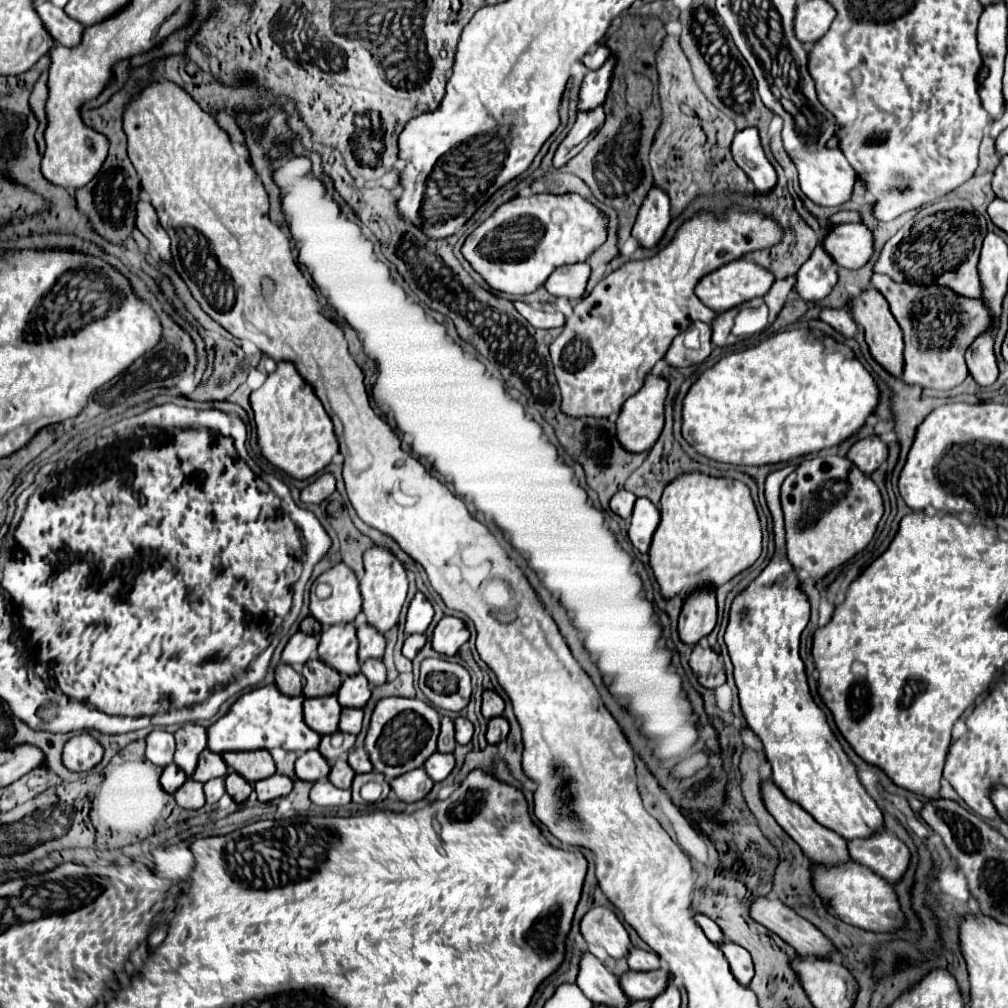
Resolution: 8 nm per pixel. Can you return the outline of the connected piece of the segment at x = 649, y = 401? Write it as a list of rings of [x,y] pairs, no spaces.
[[[648,373],[642,389],[624,403],[620,417],[616,421],[616,435],[618,435],[618,441],[624,445],[624,449],[628,449],[632,453],[640,453],[640,451],[650,449],[656,443],[656,439],[660,437],[662,427],[664,427],[666,395],[668,395],[668,381],[662,375]]]

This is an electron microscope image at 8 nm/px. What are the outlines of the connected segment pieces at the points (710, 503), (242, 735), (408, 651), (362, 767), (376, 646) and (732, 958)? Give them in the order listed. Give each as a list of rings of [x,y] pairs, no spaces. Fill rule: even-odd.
[[[700,471],[684,473],[676,477],[672,485],[666,485],[660,503],[662,503],[662,521],[650,545],[650,565],[654,569],[654,575],[660,583],[664,597],[672,597],[676,593],[686,595],[688,591],[702,585],[720,587],[722,583],[730,581],[734,575],[750,567],[760,557],[762,553],[760,519],[758,519],[758,511],[752,501],[750,489],[742,481],[712,477]]]
[[[266,685],[260,689],[254,689],[250,693],[244,693],[232,707],[230,711],[220,717],[214,725],[208,727],[208,749],[216,751],[216,753],[224,753],[224,751],[252,751],[252,749],[274,749],[280,747],[284,751],[310,751],[316,749],[320,743],[320,735],[316,731],[312,731],[302,717],[302,701],[304,697],[288,697],[284,693],[278,691],[276,685]]]
[[[408,635],[402,647],[402,655],[408,659],[414,659],[416,653],[424,647],[424,643],[426,643],[426,635]]]
[[[364,747],[352,749],[350,755],[348,755],[348,763],[350,763],[350,767],[352,767],[356,773],[368,773],[368,771],[372,771],[372,763],[370,763],[368,753],[366,753]]]
[[[360,625],[358,627],[358,641],[360,641],[360,651],[358,651],[360,661],[364,661],[368,657],[382,659],[386,639],[384,639],[384,635],[376,633],[376,629],[372,629],[372,625]]]
[[[724,941],[724,943],[720,945],[720,949],[722,949],[724,957],[726,957],[728,963],[730,963],[732,975],[734,975],[742,985],[750,985],[750,981],[752,981],[752,977],[754,977],[754,965],[752,965],[750,953],[748,953],[744,947],[740,947],[740,945],[732,943],[732,941]]]

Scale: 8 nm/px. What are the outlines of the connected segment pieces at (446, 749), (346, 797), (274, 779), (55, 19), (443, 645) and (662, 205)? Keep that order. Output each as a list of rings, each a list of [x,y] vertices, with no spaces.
[[[442,717],[442,731],[438,737],[438,751],[440,753],[452,753],[456,747],[454,741],[454,723],[450,717]]]
[[[322,779],[312,785],[310,799],[312,799],[312,803],[322,805],[322,807],[336,807],[336,805],[350,803],[350,791],[336,789],[328,779]]]
[[[276,773],[264,781],[258,781],[254,785],[254,789],[256,789],[260,801],[272,801],[272,799],[284,797],[292,791],[292,779],[282,775],[282,773]]]
[[[42,3],[38,5],[38,15],[42,17],[46,29],[50,31],[50,35],[64,47],[72,47],[80,43],[80,37],[84,33],[84,25],[80,25],[78,21],[74,21],[72,17],[68,17],[64,13],[64,9],[54,7],[52,3]]]
[[[442,617],[438,627],[434,629],[432,647],[448,657],[456,655],[460,647],[470,639],[470,631],[466,623],[458,617]]]
[[[652,185],[644,199],[632,235],[642,247],[654,247],[670,223],[670,197],[658,185]]]

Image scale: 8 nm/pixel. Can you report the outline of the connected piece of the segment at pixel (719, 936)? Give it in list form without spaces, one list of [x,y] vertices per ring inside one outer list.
[[[698,915],[696,917],[696,921],[698,921],[698,925],[702,927],[702,931],[706,933],[706,937],[712,941],[712,943],[722,943],[724,941],[724,933],[722,933],[722,929],[718,929],[718,925],[710,919],[710,917],[706,917],[706,915]]]

